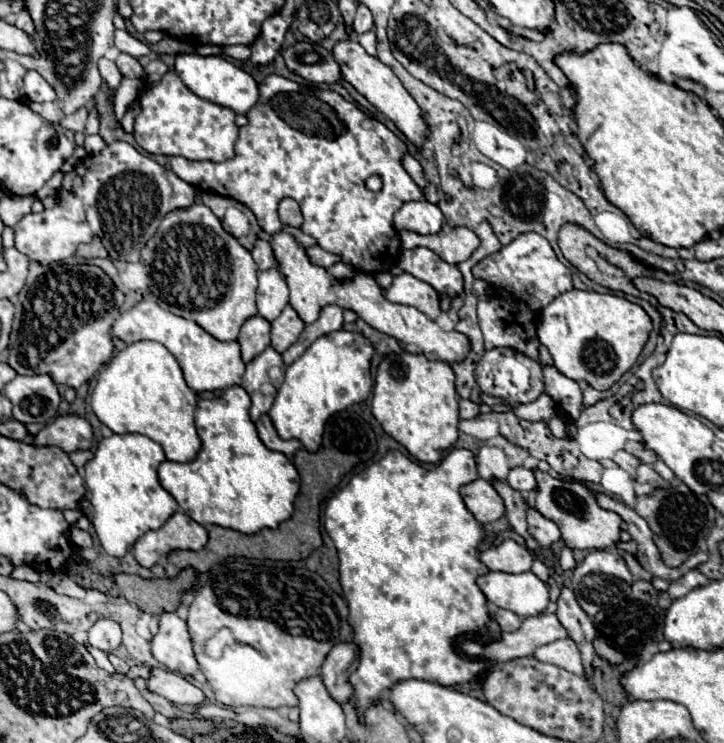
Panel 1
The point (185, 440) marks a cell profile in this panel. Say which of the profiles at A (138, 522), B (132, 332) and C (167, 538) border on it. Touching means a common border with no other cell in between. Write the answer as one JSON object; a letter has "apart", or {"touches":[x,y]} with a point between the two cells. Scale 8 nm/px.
{"A":{"touches":[146,437]},"B":{"touches":[172,355]},"C":"apart"}

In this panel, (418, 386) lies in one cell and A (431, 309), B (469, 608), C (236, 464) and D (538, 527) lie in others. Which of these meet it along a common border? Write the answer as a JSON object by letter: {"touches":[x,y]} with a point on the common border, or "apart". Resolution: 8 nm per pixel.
{"A":"apart","B":{"touches":[444,454]},"C":"apart","D":"apart"}

